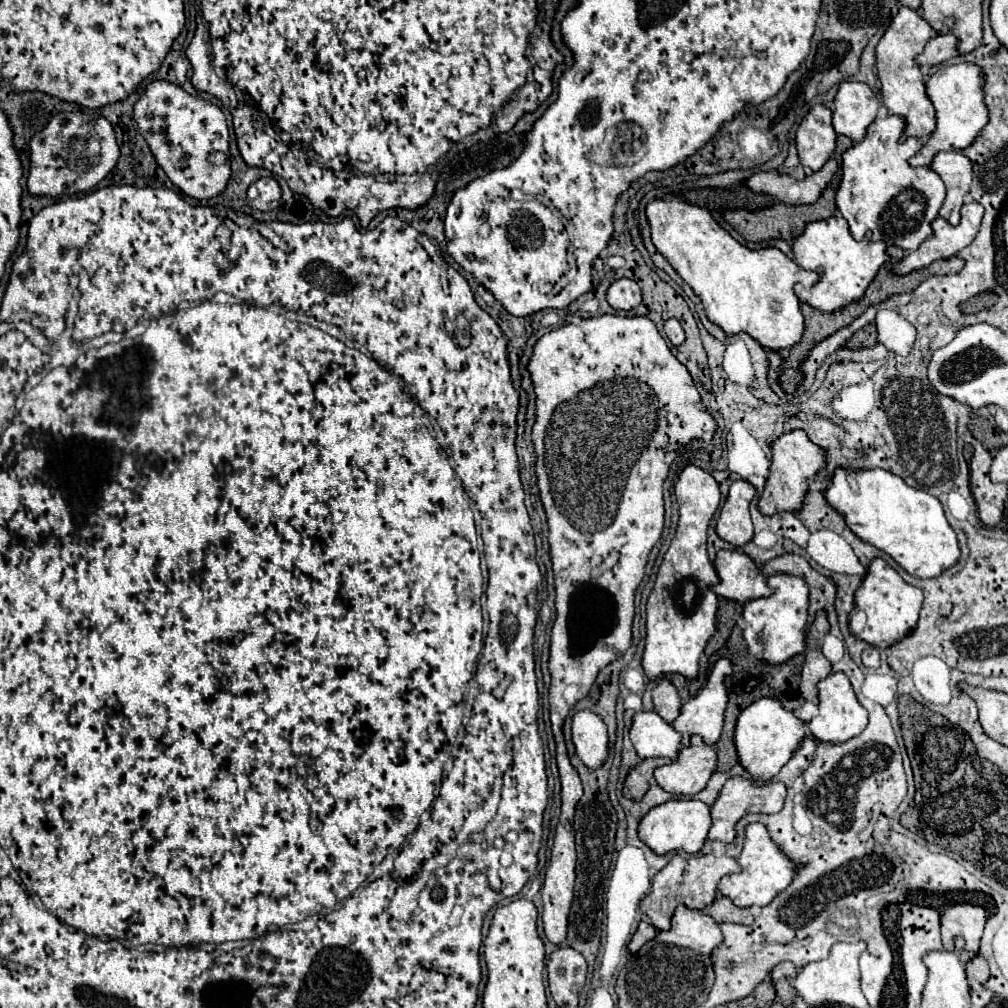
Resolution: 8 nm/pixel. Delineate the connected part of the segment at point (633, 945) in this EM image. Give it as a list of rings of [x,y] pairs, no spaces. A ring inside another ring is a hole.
[[[641,920],[635,934],[633,934],[633,938],[631,938],[631,942],[627,944],[627,948],[629,948],[629,952],[637,952],[645,942],[649,942],[653,938],[655,938],[655,928],[649,922]]]

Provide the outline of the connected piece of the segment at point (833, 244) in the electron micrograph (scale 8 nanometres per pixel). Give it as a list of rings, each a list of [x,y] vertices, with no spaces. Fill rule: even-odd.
[[[841,214],[807,224],[799,236],[791,238],[791,250],[793,258],[803,270],[817,272],[819,268],[823,268],[819,280],[809,290],[795,288],[795,294],[801,298],[801,302],[807,302],[809,306],[821,312],[833,312],[851,304],[853,300],[859,300],[865,288],[875,278],[877,270],[889,260],[885,244],[881,240],[879,242],[853,240],[853,236],[849,234],[847,220]]]

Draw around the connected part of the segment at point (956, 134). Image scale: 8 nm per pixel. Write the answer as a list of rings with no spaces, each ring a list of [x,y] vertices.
[[[953,64],[937,70],[925,84],[927,96],[931,104],[935,106],[935,118],[937,126],[935,132],[925,140],[923,148],[909,158],[911,166],[929,166],[933,156],[937,152],[949,152],[949,150],[963,150],[967,148],[977,132],[987,124],[987,108],[983,104],[983,74],[981,68],[975,64]]]

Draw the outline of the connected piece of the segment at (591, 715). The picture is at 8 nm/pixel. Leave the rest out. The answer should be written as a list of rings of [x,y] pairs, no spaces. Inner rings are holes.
[[[579,710],[571,722],[577,756],[589,768],[599,768],[607,758],[607,728],[595,712]]]

